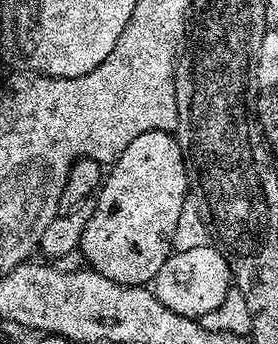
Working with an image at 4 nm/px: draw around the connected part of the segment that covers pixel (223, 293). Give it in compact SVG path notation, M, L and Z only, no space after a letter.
M212 244L194 247L192 251L174 251L169 254L167 263L159 267L153 277L151 288L165 309L175 311L184 317L198 319L215 311L228 299L233 285L233 272L220 249Z

